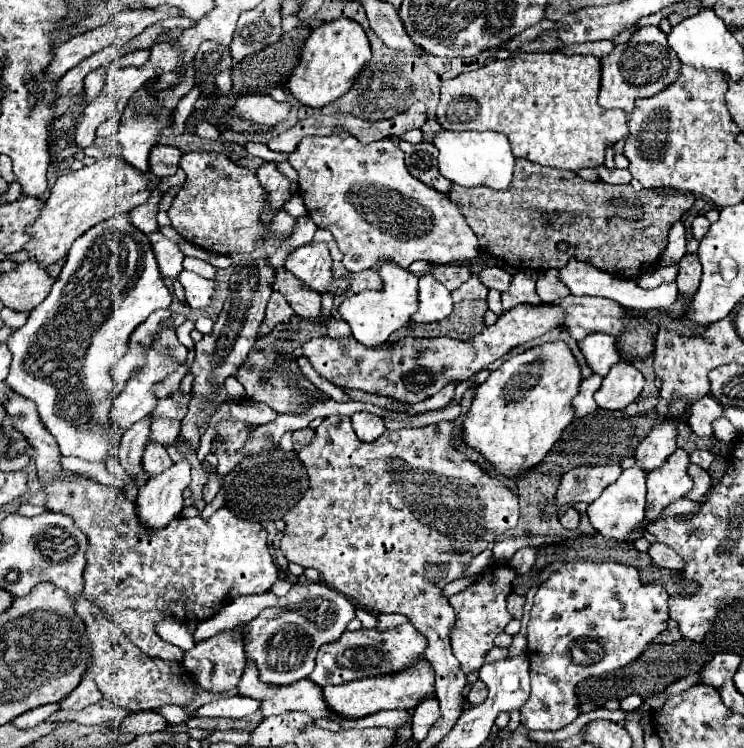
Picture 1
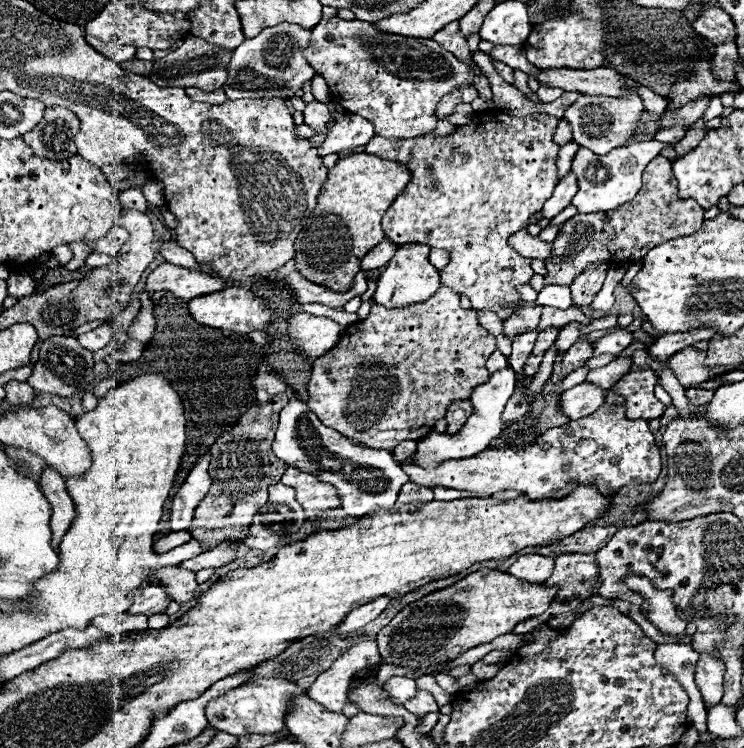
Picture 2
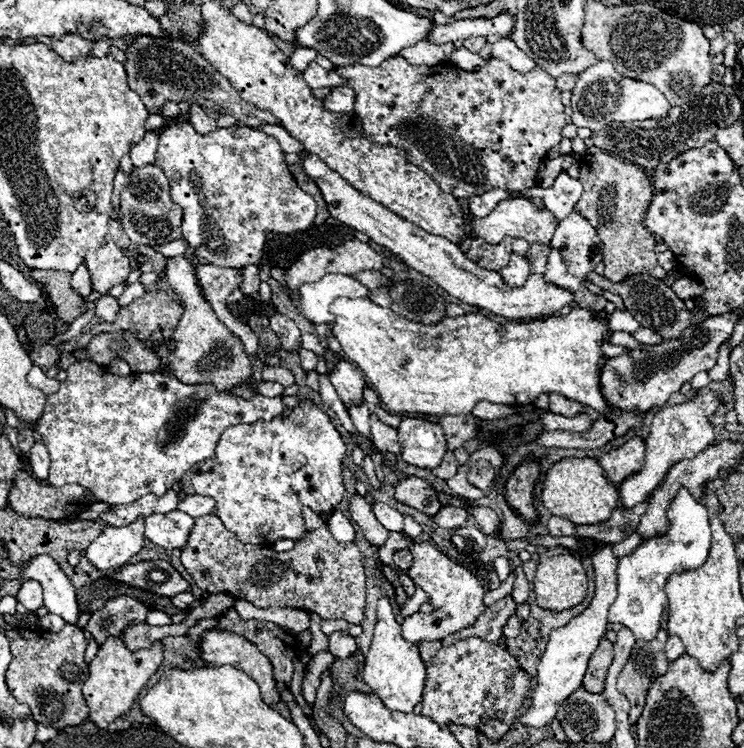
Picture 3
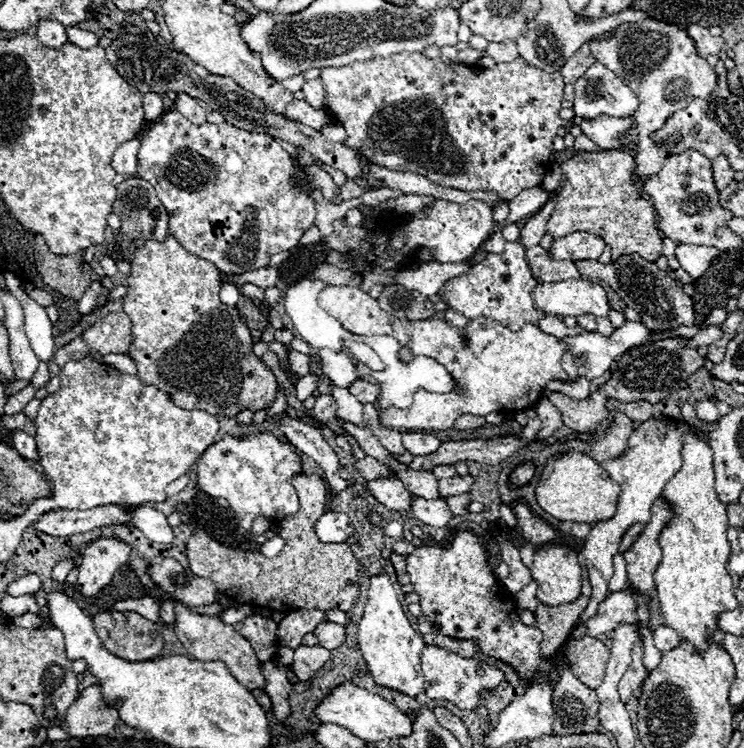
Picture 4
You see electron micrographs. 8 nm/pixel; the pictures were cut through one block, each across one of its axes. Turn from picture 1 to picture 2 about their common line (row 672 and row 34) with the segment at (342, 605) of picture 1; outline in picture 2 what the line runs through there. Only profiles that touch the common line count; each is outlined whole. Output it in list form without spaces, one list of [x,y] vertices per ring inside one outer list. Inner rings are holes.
[[[278,24],[272,28],[264,28],[256,38],[244,40],[232,52],[232,60],[228,64],[228,80],[224,84],[224,92],[228,100],[234,98],[294,98],[304,82],[314,78],[314,68],[304,60],[302,50],[308,46],[310,32],[296,28],[296,24]]]

